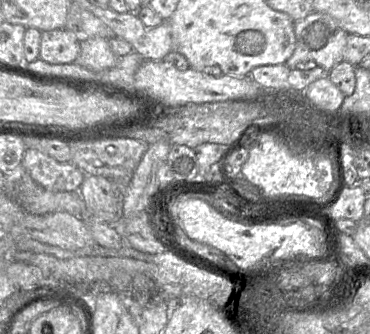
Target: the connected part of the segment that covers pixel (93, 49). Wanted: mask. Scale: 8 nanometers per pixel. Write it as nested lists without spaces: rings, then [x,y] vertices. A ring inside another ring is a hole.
[[[90,38],[80,43],[77,62],[91,71],[101,71],[115,66],[117,57],[109,45],[108,39]]]

